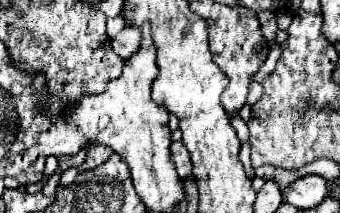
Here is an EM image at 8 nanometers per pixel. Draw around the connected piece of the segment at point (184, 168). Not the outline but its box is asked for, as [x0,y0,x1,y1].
[170,142,192,178]

